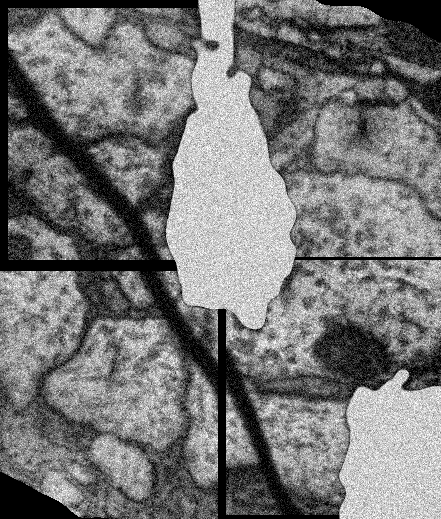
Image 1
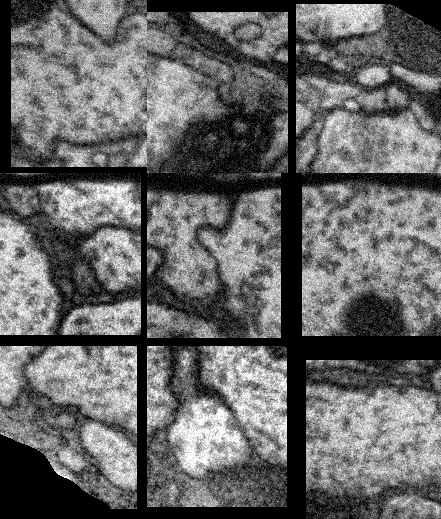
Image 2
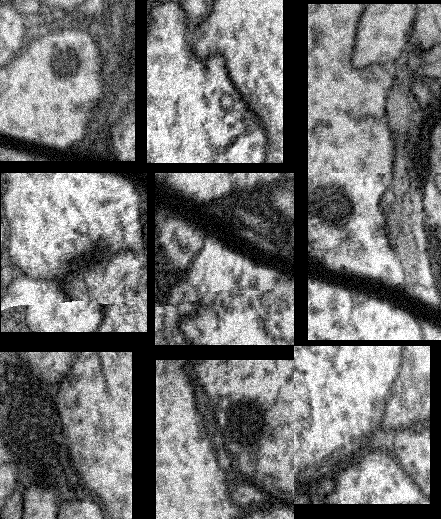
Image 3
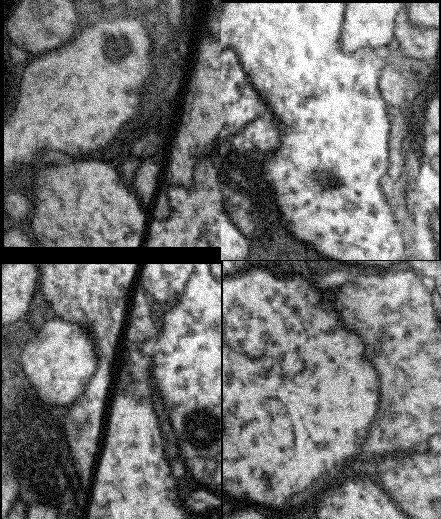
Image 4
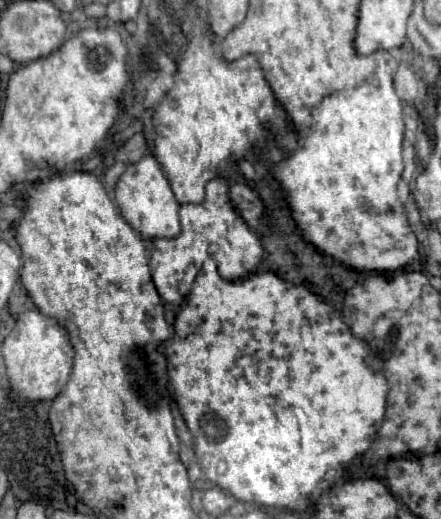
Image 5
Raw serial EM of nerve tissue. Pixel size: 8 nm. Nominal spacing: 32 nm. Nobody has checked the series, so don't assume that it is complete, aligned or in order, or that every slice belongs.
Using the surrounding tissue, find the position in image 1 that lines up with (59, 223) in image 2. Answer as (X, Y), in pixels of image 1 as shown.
(96, 236)

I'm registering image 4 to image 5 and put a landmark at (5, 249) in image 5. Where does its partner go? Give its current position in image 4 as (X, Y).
(23, 240)

